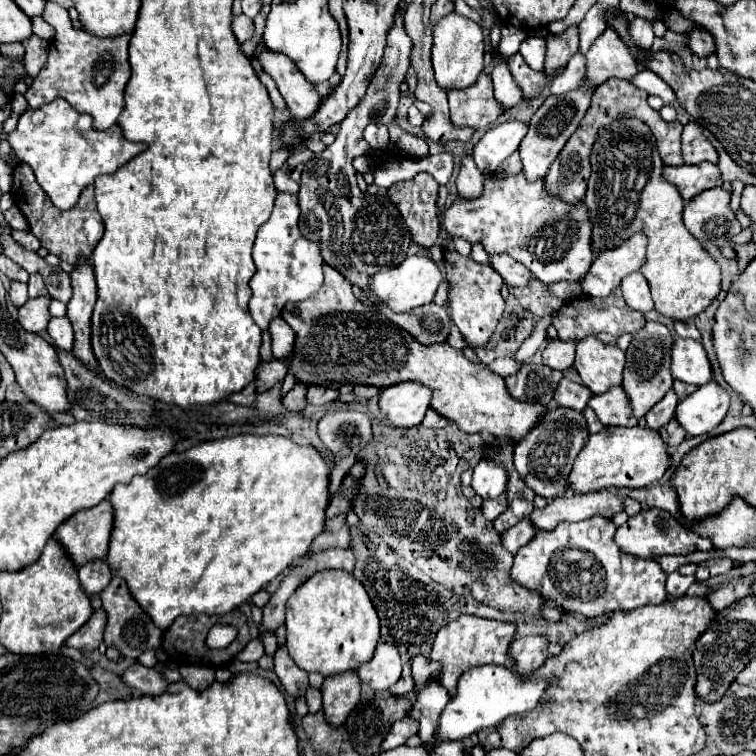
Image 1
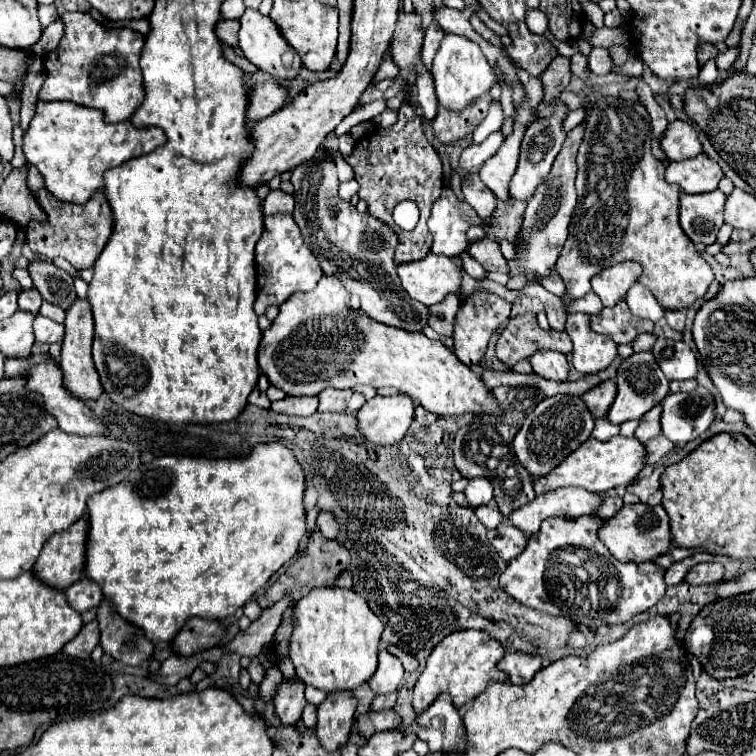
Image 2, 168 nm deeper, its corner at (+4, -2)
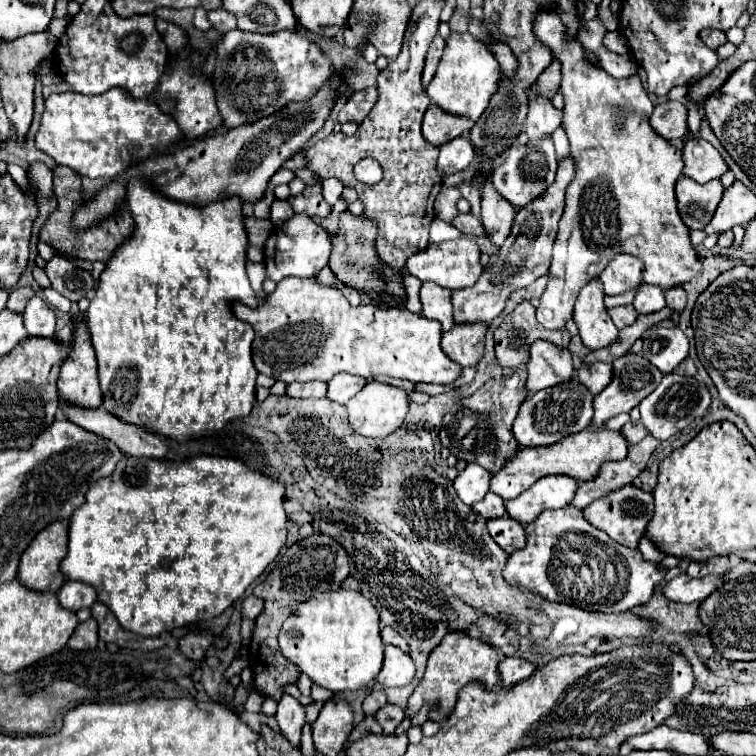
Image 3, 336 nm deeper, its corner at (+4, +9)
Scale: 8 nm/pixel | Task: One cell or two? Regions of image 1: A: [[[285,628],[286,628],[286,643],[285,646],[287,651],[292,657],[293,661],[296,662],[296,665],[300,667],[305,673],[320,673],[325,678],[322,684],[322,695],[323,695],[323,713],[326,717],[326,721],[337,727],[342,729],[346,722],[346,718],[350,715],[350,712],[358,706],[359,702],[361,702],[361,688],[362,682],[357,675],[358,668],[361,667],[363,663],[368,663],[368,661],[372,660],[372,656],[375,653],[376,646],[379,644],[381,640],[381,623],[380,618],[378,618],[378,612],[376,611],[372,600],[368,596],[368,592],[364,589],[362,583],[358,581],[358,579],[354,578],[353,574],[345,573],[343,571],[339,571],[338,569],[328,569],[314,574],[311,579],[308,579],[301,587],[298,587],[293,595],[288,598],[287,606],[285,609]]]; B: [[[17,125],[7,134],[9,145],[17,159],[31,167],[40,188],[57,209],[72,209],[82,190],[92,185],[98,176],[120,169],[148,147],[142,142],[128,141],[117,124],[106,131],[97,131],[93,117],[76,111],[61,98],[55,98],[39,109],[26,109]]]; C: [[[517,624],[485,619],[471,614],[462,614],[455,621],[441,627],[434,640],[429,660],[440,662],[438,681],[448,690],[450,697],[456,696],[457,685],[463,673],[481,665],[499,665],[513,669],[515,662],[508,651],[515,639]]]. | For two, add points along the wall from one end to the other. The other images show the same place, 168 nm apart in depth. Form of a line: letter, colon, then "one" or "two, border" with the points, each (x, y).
A: two, border (356, 671), (348, 670), (325, 678)
B: one
C: one

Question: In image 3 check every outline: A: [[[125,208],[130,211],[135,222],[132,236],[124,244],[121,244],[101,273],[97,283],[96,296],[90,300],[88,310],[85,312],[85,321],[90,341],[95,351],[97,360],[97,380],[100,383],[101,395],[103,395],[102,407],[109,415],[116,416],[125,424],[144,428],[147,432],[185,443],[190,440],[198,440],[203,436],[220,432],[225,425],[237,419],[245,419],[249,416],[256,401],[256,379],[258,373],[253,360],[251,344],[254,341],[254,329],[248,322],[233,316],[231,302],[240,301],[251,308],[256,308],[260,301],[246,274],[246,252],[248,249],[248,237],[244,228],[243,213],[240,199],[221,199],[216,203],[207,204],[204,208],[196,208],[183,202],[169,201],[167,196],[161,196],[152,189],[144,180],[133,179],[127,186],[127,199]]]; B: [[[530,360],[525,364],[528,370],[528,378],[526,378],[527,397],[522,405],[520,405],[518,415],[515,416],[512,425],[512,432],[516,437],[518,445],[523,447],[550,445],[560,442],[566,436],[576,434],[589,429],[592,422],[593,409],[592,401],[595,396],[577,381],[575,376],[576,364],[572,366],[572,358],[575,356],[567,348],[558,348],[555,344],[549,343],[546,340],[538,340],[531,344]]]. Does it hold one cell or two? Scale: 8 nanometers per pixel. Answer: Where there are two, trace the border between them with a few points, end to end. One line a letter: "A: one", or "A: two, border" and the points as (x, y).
A: one
B: two, border (574, 376), (563, 383), (551, 385), (527, 395)

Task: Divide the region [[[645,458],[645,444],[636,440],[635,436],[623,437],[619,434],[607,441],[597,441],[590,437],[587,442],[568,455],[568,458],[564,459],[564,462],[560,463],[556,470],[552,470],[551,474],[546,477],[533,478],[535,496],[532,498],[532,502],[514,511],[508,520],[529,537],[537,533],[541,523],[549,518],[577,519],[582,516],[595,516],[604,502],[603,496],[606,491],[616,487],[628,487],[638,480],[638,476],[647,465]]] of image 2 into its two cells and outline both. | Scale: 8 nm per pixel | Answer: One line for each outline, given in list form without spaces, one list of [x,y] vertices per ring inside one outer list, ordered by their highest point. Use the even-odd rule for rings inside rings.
[[[615,435],[607,441],[597,441],[593,437],[580,445],[576,451],[568,455],[556,470],[546,477],[533,478],[535,496],[543,495],[548,491],[555,491],[559,487],[582,487],[592,494],[604,496],[606,491],[616,487],[628,487],[638,480],[638,476],[646,467],[645,444],[633,437]]]
[[[559,487],[534,496],[531,503],[514,511],[508,520],[529,537],[537,533],[541,523],[549,518],[595,516],[603,502],[603,496],[589,493],[582,487]]]

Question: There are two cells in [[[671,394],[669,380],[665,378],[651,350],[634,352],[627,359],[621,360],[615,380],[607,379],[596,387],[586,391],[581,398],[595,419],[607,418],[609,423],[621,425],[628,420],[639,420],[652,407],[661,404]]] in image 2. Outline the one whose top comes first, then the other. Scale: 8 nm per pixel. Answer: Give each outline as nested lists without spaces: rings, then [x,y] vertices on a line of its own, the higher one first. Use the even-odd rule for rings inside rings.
[[[651,350],[634,352],[624,361],[621,360],[615,382],[617,386],[616,400],[613,400],[612,407],[610,407],[606,418],[609,423],[619,426],[631,419],[639,420],[647,411],[661,404],[663,399],[671,394],[669,380],[665,378]]]
[[[607,379],[596,387],[586,391],[581,398],[588,407],[595,419],[605,418],[612,407],[613,400],[616,400],[617,386],[615,380]]]

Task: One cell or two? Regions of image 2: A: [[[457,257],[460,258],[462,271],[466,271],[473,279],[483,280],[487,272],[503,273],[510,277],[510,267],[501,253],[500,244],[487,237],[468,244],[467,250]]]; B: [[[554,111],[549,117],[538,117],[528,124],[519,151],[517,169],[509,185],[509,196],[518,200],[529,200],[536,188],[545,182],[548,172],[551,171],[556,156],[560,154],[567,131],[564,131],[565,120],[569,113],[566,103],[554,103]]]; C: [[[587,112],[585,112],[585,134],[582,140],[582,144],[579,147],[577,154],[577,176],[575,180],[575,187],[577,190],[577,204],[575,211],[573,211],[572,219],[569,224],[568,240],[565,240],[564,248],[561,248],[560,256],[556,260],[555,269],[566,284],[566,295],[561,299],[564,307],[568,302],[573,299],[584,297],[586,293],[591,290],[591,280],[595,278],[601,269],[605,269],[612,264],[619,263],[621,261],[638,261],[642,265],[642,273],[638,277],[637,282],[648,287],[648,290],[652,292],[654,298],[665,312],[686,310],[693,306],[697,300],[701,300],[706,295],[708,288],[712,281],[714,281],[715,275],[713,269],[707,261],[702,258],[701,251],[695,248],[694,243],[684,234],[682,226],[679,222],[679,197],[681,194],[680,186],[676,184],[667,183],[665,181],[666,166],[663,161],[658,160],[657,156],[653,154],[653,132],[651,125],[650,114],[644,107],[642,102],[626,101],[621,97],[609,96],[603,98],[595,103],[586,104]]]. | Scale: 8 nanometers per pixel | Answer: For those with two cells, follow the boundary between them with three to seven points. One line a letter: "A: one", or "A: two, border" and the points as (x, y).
A: two, border (467, 249), (467, 252), (486, 272)
B: one
C: one

